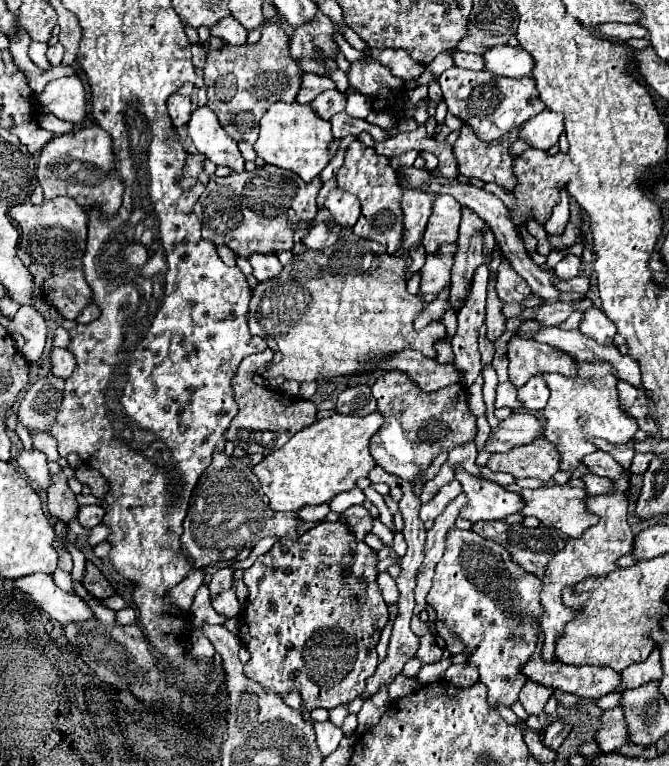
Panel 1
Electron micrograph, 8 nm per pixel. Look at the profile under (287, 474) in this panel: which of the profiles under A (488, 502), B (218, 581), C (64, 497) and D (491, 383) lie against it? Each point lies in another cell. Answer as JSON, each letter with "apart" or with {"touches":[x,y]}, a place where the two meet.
{"A":"apart","B":"apart","C":"apart","D":"apart"}

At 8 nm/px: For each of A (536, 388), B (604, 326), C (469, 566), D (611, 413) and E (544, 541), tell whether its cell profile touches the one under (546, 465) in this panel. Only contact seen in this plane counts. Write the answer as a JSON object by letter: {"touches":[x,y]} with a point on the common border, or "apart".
{"A":"apart","B":"apart","C":"apart","D":{"touches":[555,449]},"E":"apart"}

